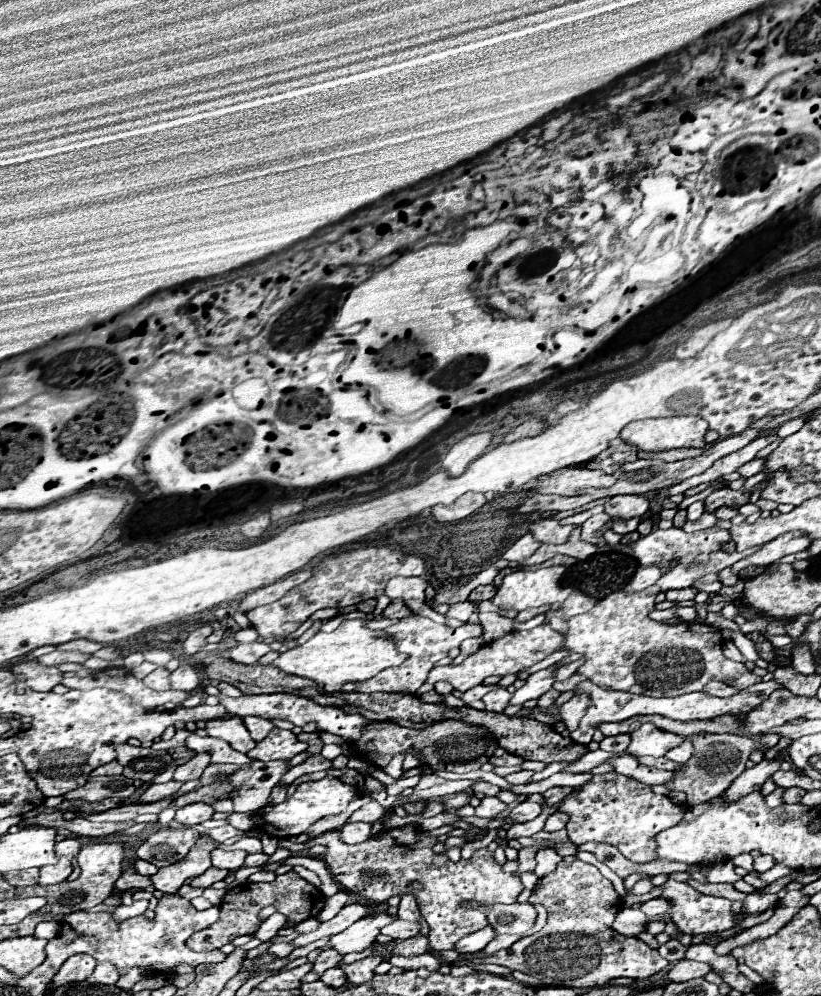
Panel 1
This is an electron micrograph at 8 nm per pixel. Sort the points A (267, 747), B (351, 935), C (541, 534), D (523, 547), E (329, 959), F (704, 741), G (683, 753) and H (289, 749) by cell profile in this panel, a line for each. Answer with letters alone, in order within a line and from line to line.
A H
B
C
D
E
F
G

